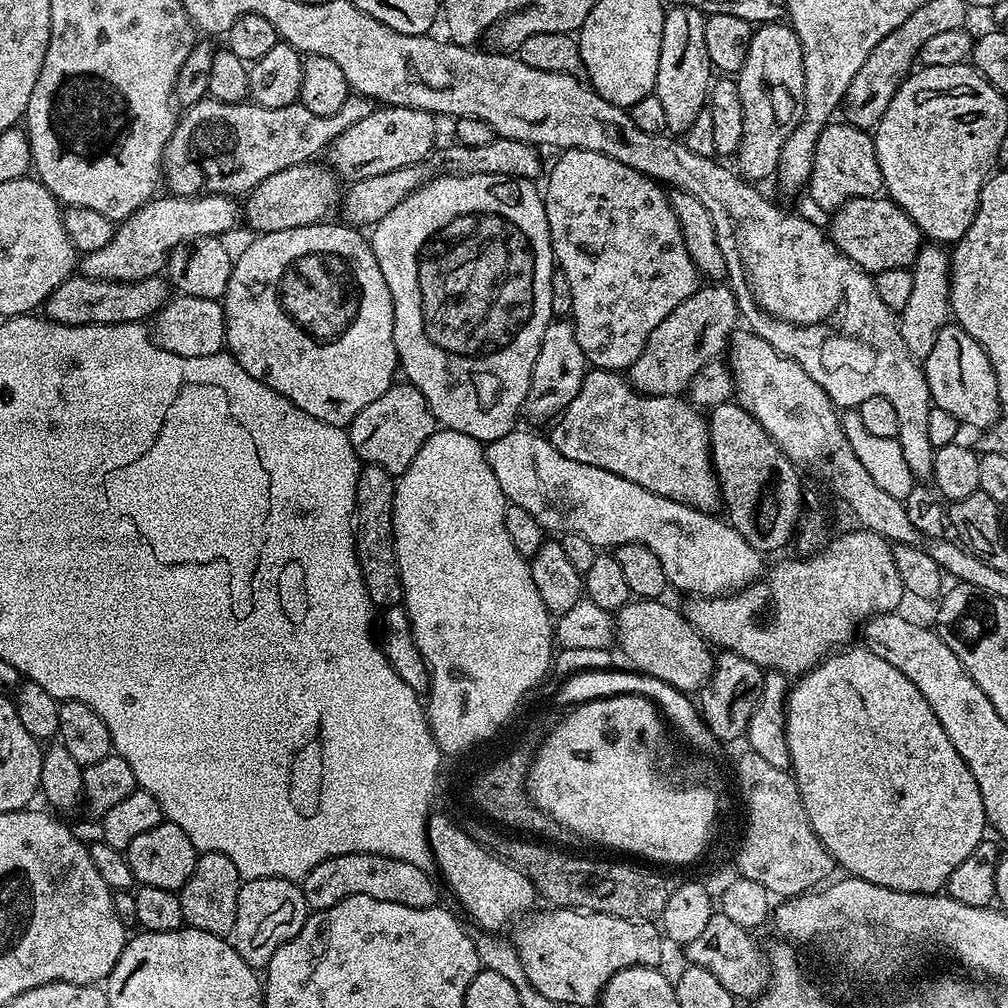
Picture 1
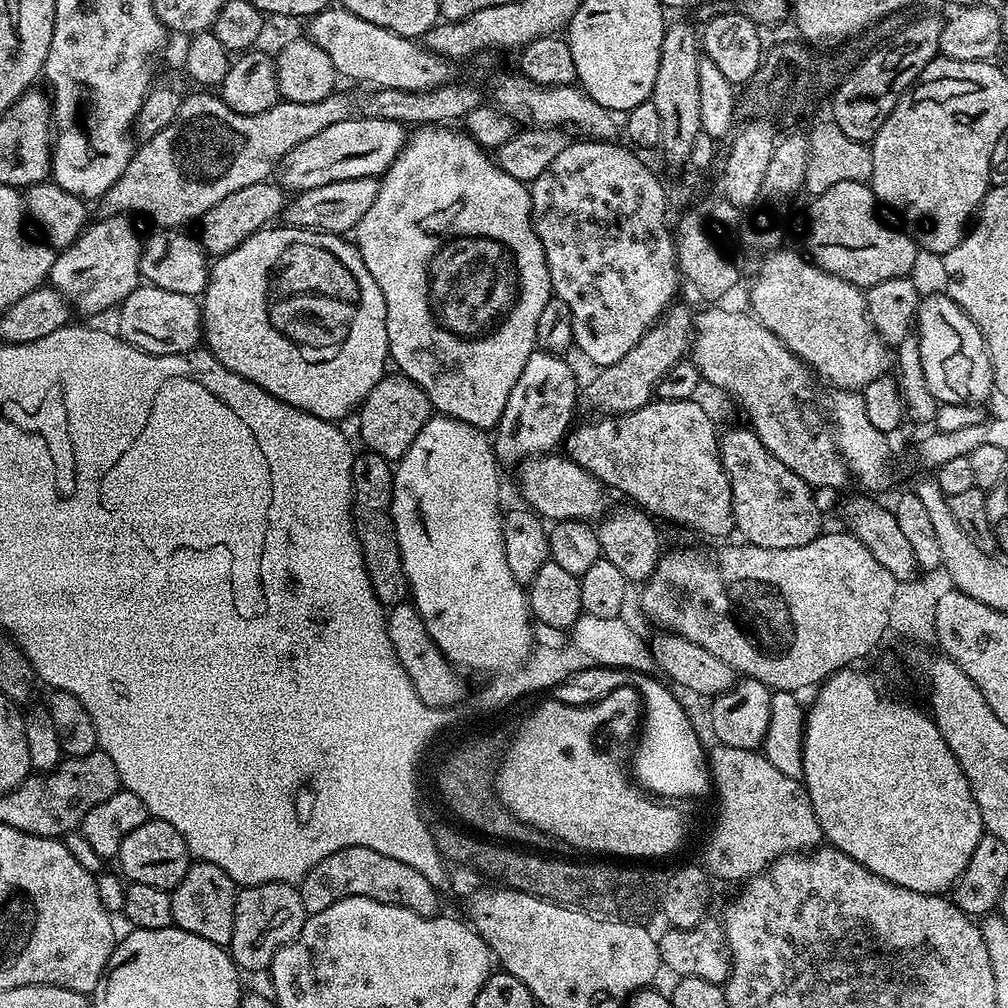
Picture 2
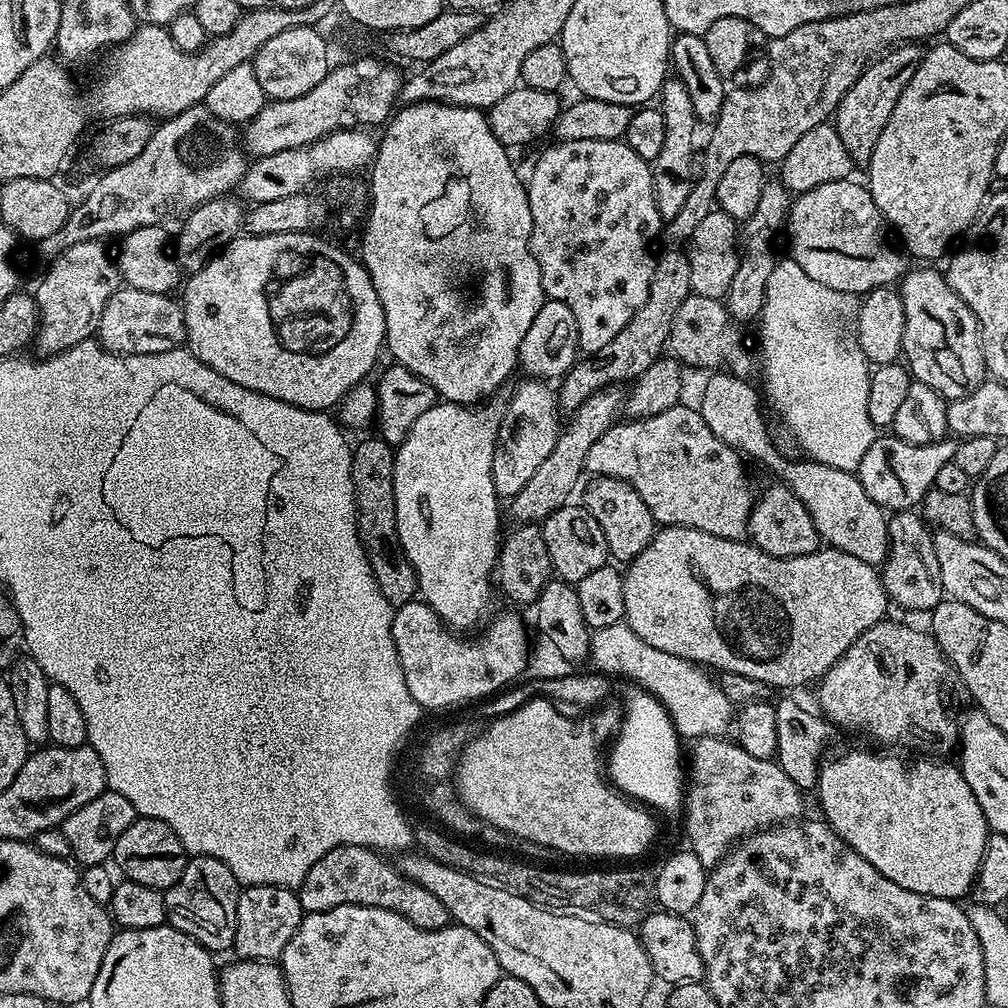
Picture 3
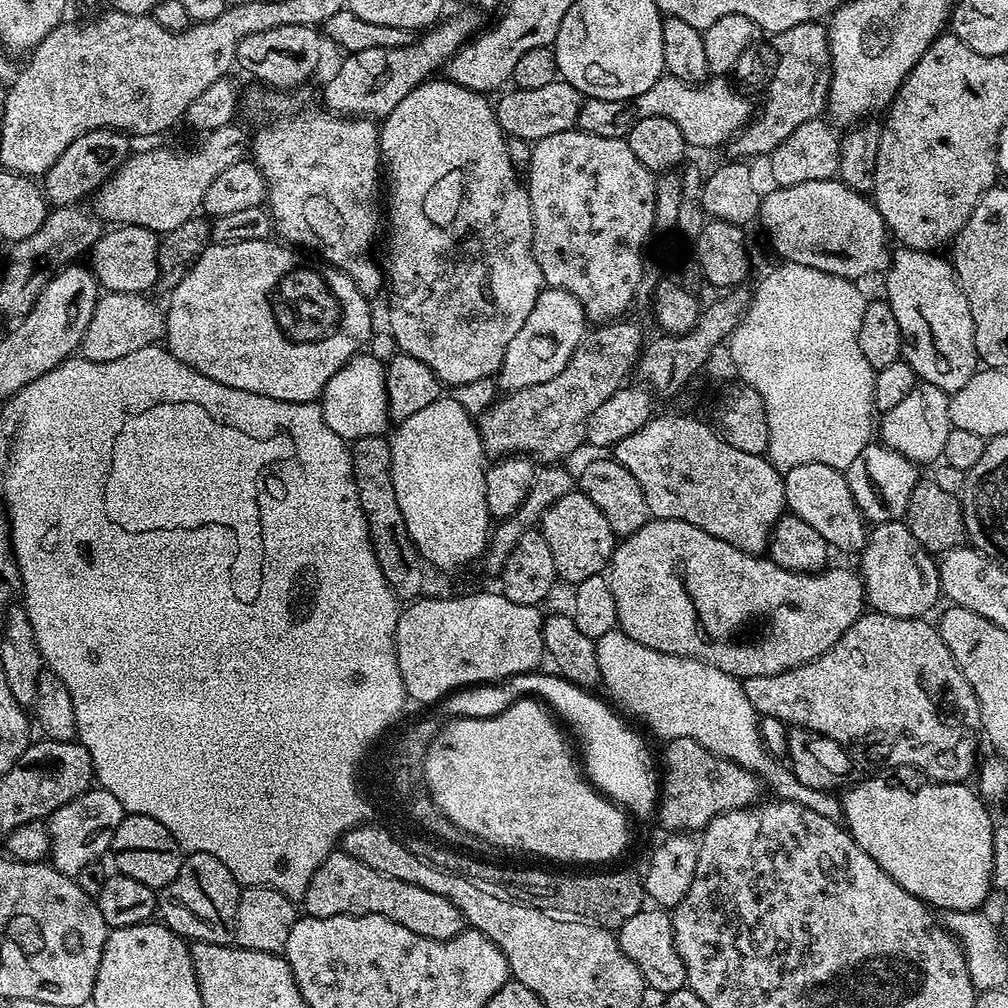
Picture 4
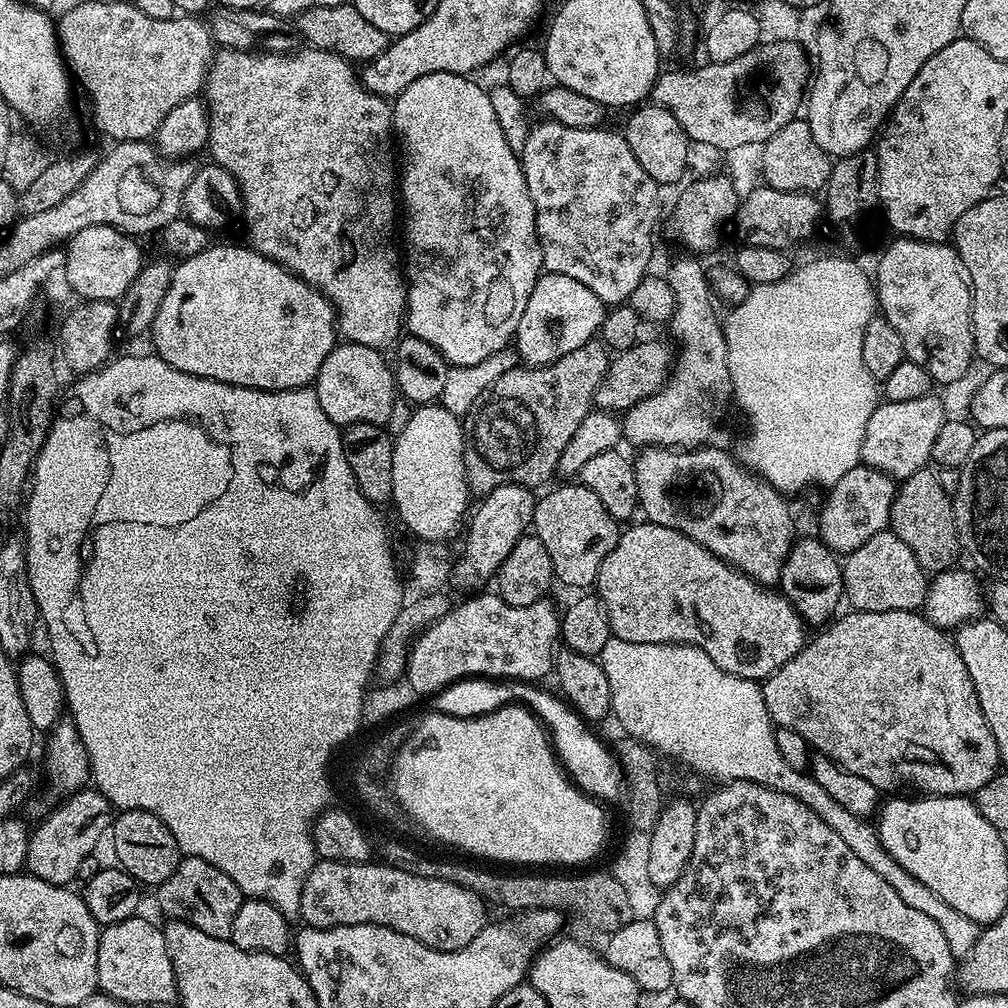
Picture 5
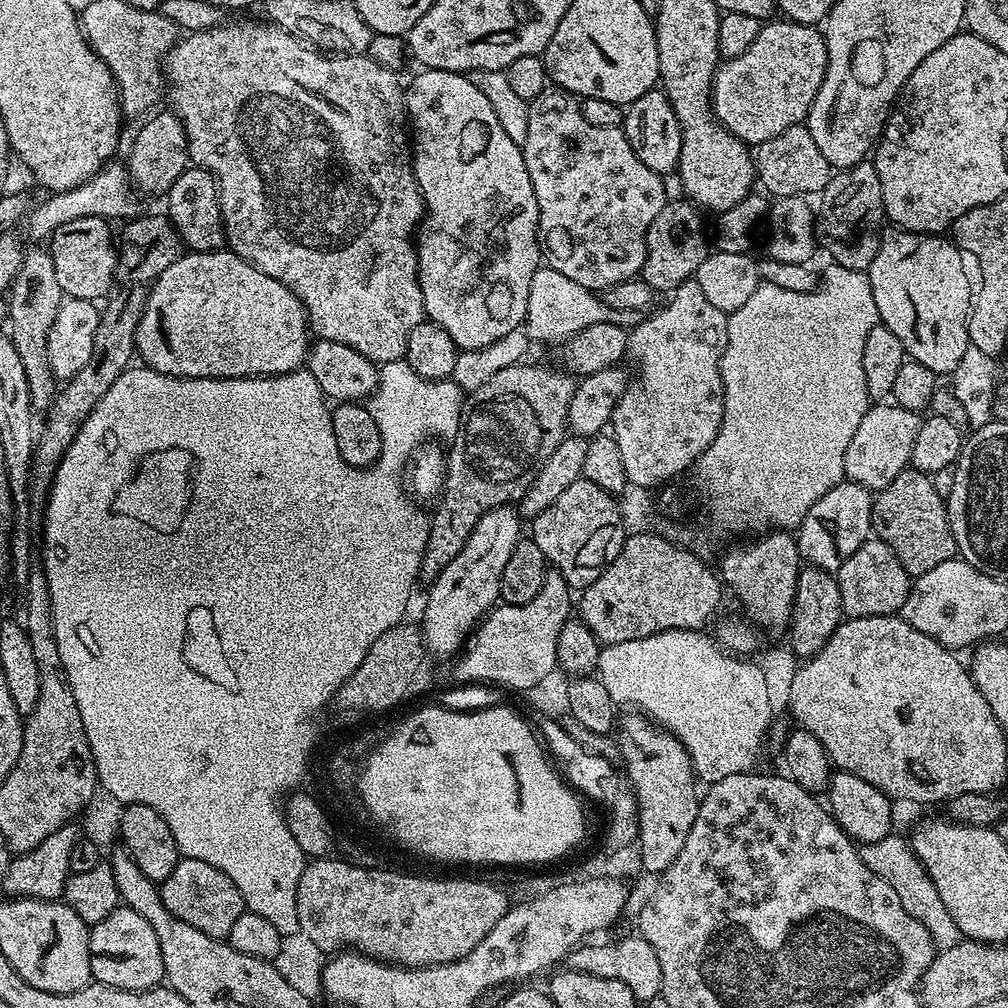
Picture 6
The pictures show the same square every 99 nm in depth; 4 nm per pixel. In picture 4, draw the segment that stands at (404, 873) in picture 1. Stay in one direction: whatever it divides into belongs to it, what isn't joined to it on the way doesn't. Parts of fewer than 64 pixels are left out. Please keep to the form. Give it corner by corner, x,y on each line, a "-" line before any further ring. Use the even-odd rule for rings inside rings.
333,850
320,863
318,870
314,870
314,878
310,878
310,886
306,886
302,908
307,915
318,918
364,916
373,912
431,940
449,940
466,928
458,906
442,898
442,894
422,890
422,886
410,886
410,882
398,882
398,878
386,878
386,874
370,870
370,866
358,862
358,858
350,858
350,854
343,850

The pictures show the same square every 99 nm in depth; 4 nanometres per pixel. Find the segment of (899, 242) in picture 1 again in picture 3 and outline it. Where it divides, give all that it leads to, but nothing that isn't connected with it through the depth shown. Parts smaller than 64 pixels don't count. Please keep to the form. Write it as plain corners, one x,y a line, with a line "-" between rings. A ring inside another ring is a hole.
849,178
826,182
826,186
814,186
814,190
806,190
793,199
786,225
787,255
802,266
814,282
822,282
822,286
830,286
830,290
867,294
903,280
910,260
894,243
889,225
878,206
874,206
867,187
854,181

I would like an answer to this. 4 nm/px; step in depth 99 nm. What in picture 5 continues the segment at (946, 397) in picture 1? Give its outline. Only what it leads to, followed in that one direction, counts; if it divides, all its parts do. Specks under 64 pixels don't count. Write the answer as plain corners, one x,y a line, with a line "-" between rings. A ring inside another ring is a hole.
896,238
876,264
874,291
879,311
898,330
898,338
902,338
907,359
922,366
937,385
952,384
967,374
976,350
972,337
972,286
966,266
951,243

